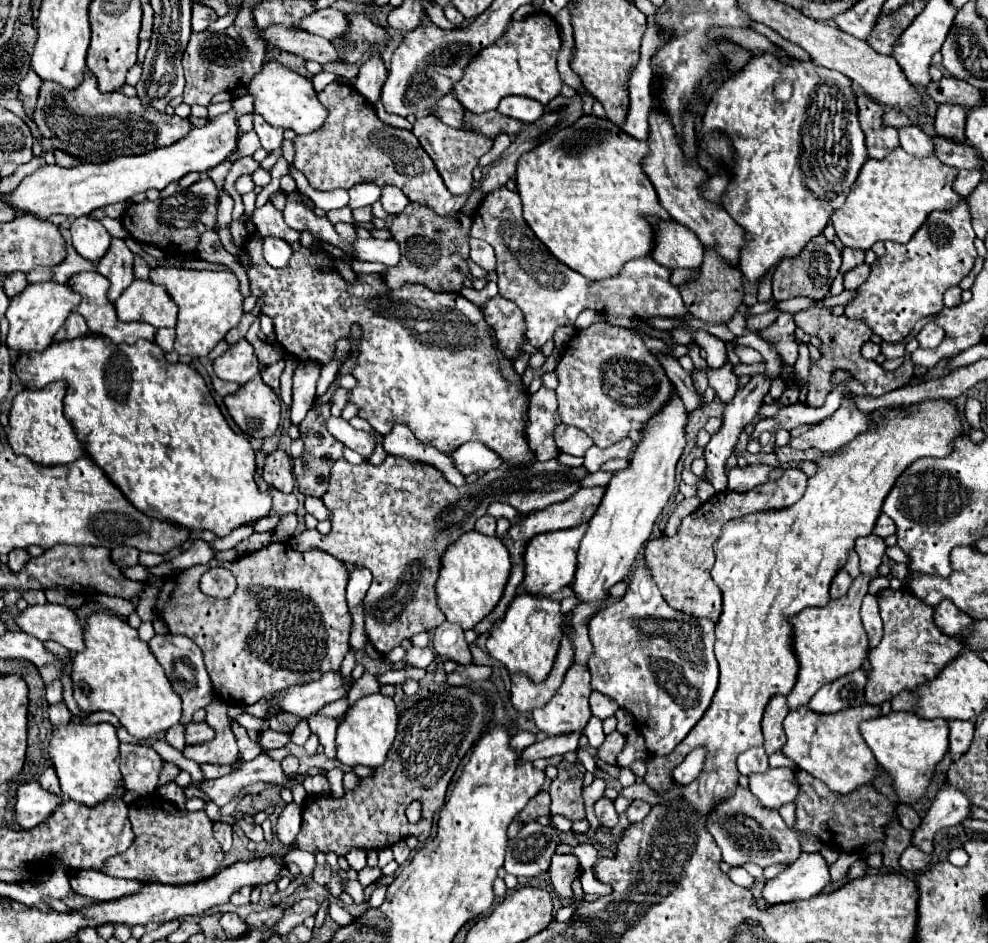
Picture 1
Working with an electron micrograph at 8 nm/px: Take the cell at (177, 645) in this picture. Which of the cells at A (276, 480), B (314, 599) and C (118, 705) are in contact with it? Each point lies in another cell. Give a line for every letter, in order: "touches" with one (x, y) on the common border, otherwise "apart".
A: apart
B: touches (202, 656)
C: touches (170, 682)

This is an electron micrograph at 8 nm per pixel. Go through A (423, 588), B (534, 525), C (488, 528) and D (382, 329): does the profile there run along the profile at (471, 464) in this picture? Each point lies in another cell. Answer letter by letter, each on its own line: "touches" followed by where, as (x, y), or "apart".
A: touches (493, 469)
B: apart
C: apart
D: touches (483, 445)

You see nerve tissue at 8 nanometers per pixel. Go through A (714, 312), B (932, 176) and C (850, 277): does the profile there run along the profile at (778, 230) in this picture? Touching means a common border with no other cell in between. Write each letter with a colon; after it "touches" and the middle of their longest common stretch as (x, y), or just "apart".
A: touches (741, 273)
B: touches (850, 189)
C: apart

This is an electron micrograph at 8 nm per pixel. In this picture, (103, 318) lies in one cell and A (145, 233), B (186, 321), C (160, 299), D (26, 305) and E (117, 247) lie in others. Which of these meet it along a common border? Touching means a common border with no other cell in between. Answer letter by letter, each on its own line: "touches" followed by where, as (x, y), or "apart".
A: apart
B: apart
C: touches (133, 320)
D: touches (77, 293)
E: touches (108, 285)

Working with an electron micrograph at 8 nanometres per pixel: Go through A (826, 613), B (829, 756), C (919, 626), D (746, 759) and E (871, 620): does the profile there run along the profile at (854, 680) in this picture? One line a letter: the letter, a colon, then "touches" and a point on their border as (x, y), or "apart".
A: touches (833, 681)
B: touches (836, 711)
C: touches (865, 686)
D: apart
E: apart

